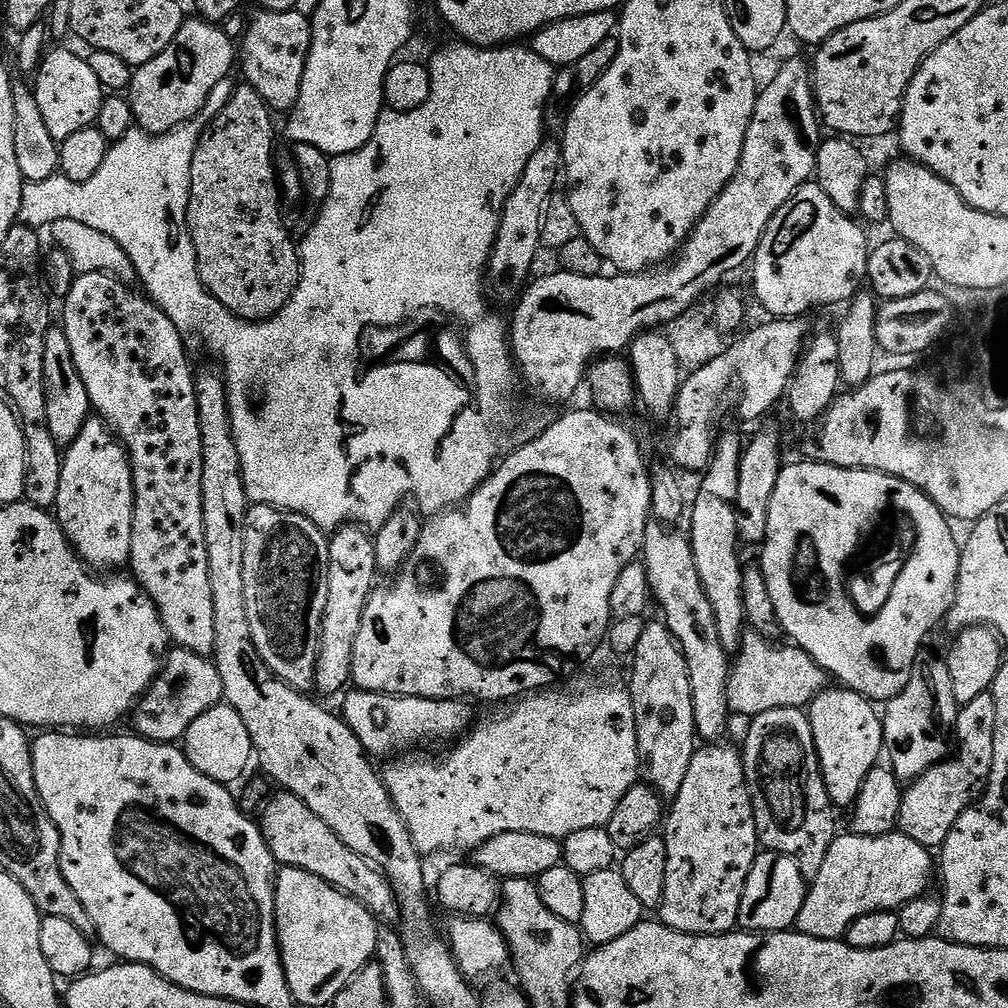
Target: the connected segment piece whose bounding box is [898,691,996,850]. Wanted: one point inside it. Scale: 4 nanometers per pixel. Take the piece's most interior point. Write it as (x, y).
(929, 806)

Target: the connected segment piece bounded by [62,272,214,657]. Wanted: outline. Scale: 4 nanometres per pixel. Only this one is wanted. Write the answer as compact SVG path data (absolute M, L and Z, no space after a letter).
M108 272L79 274L70 286L69 294L62 300L64 321L62 327L66 342L70 342L70 354L78 374L86 385L86 394L90 394L93 413L107 424L116 439L128 452L128 461L132 467L134 482L134 538L132 539L132 558L130 572L144 593L154 602L162 618L162 626L168 631L169 641L177 648L185 648L199 656L212 656L214 650L214 598L210 594L210 562L206 562L206 526L202 518L202 430L198 430L198 400L196 398L196 378L194 368L188 365L188 356L184 353L186 341L180 331L166 318L166 314L149 300L143 291L132 289L131 283L119 280Z

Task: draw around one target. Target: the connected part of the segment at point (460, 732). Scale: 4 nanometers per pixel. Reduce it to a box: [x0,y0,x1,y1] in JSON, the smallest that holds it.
[342,690,474,758]

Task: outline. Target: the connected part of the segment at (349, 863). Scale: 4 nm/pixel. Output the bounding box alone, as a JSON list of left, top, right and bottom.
[262,790,400,921]

